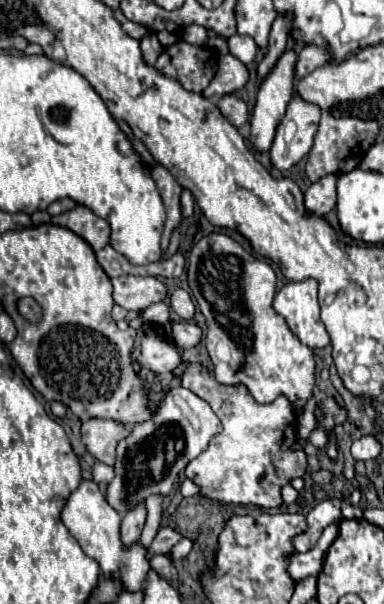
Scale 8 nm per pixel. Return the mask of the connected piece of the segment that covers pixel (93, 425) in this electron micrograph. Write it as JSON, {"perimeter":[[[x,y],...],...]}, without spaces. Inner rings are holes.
{"perimeter":[[[89,419],[81,425],[81,441],[101,463],[115,463],[115,447],[127,437],[127,427],[111,419]]]}

